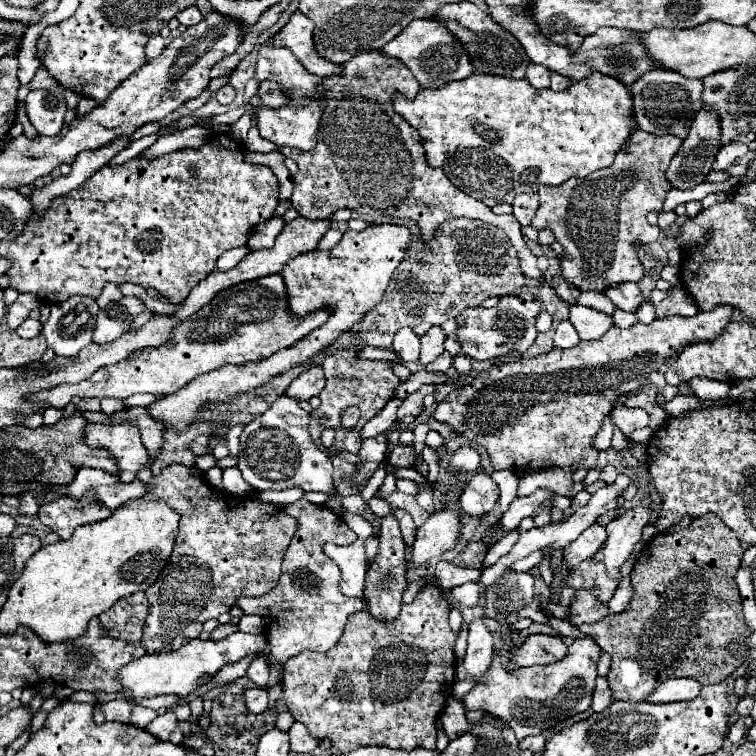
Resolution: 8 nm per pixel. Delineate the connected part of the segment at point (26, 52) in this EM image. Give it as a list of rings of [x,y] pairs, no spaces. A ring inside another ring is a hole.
[[[38,22],[36,26],[28,28],[28,34],[22,40],[20,52],[18,52],[18,78],[22,84],[28,82],[28,78],[32,78],[36,74],[36,70],[40,68],[40,60],[36,60],[36,40],[40,36],[40,32],[44,30],[44,26]]]

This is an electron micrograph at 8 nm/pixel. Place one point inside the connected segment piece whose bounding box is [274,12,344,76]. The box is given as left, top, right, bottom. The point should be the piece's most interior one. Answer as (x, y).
(297, 35)

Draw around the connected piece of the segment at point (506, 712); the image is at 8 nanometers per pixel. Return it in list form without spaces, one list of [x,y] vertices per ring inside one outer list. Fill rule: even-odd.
[[[578,638],[570,644],[568,656],[550,666],[532,666],[508,672],[502,668],[502,658],[494,656],[488,672],[460,702],[464,704],[464,710],[482,710],[508,722],[516,732],[516,740],[522,742],[526,736],[536,736],[542,730],[550,730],[558,722],[590,708],[600,654],[602,650],[592,638]]]

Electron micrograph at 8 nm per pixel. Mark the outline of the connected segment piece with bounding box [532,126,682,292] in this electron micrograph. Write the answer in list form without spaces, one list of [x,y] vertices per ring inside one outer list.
[[[634,126],[628,148],[616,154],[610,168],[592,172],[584,180],[572,178],[560,186],[540,186],[540,208],[532,226],[536,230],[550,228],[556,242],[564,246],[560,266],[568,284],[586,292],[604,292],[622,282],[642,280],[644,266],[632,248],[632,242],[648,244],[660,234],[660,228],[646,222],[646,214],[662,210],[670,190],[664,176],[680,144],[682,140],[676,136],[658,138]]]

